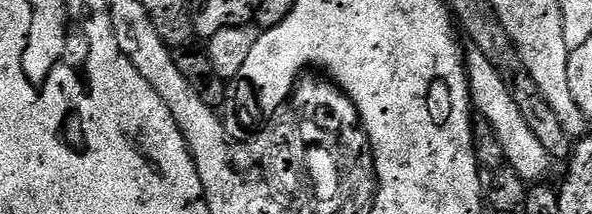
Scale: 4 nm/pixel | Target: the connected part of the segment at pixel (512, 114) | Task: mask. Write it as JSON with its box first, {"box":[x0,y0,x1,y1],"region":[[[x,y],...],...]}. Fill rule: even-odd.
{"box":[464,49,552,180],"region":[[[473,49],[465,52],[464,62],[473,110],[481,118],[486,119],[488,125],[492,125],[492,129],[496,129],[496,137],[500,137],[500,146],[504,148],[506,163],[515,167],[521,179],[545,180],[546,174],[549,173],[550,166],[552,166],[551,157],[544,149],[544,145],[540,145],[540,140],[537,139],[532,125],[528,125],[528,121],[524,121],[524,113],[520,113],[520,105],[516,105],[510,87],[496,69],[496,65],[492,65],[492,61],[488,61],[488,57],[484,57],[484,53]]]}

